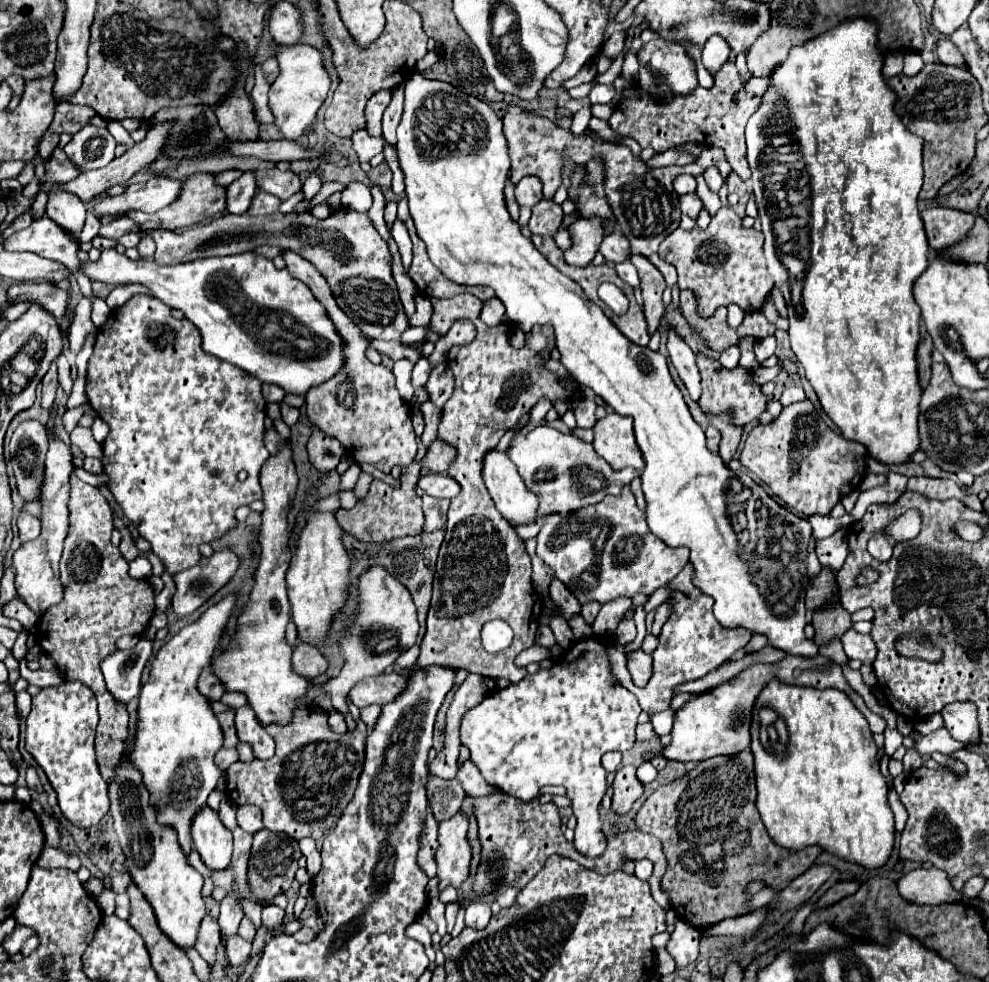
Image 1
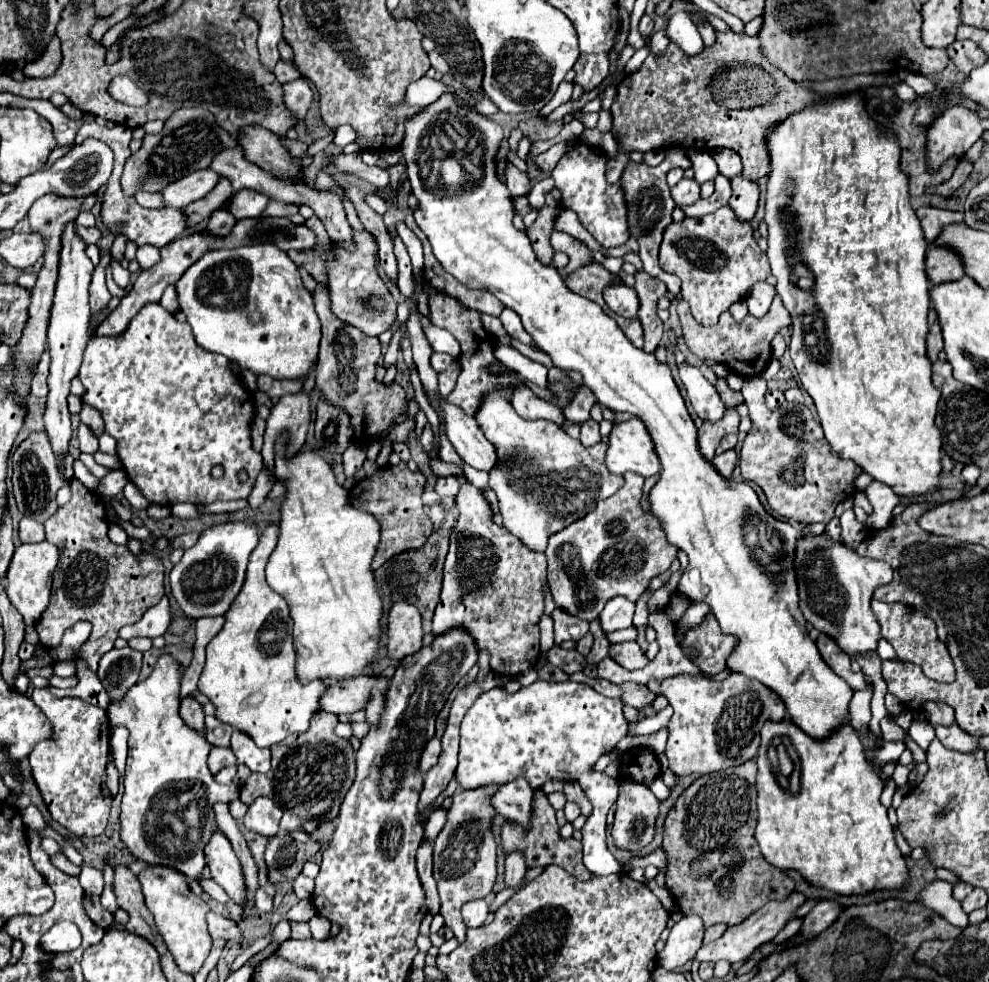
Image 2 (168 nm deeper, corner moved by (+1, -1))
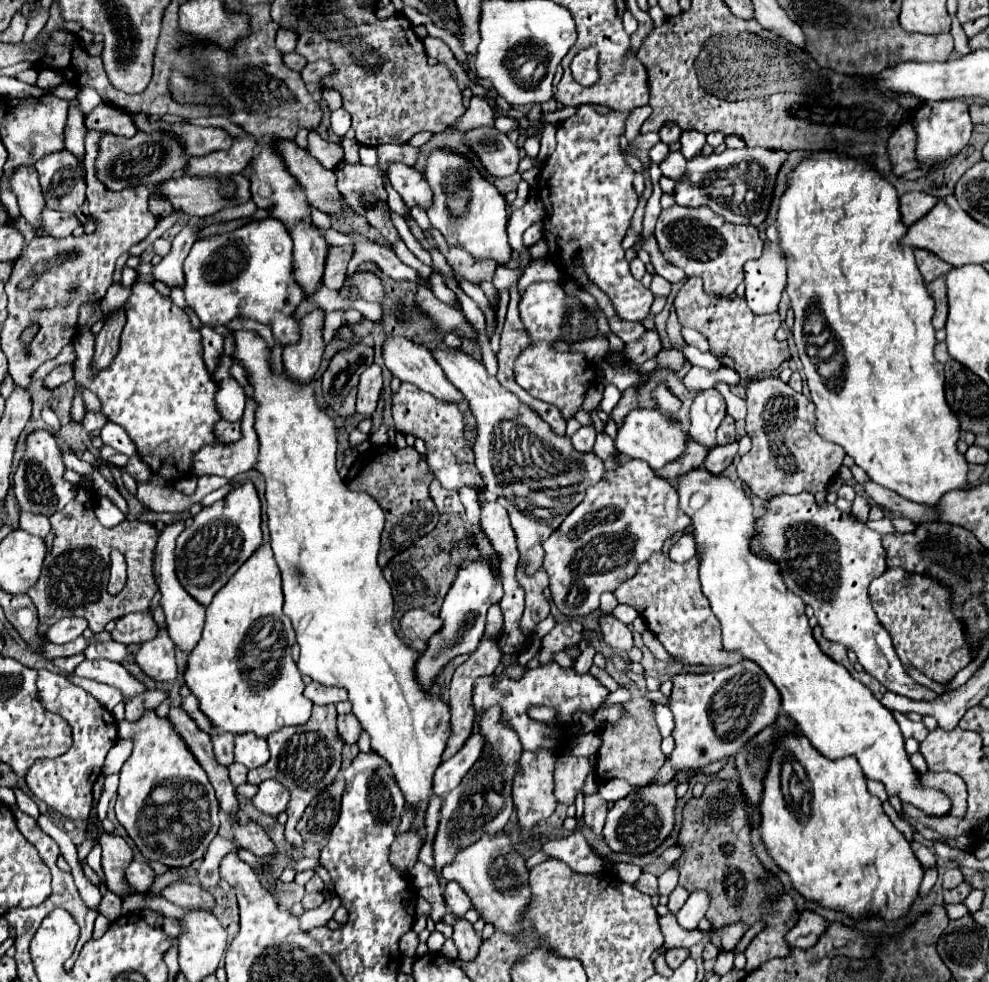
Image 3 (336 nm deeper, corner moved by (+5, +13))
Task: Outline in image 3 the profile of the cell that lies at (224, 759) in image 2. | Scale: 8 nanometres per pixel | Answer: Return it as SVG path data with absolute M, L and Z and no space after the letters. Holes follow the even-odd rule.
M225 732L225 734L213 734L213 750L215 750L215 758L219 764L229 766L233 762L233 734Z

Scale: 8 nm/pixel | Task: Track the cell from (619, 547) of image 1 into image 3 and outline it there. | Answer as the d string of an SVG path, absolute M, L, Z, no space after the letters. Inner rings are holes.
M627 460L619 464L615 470L609 470L607 476L587 488L587 496L583 502L571 510L571 514L561 522L561 526L543 542L545 548L545 570L551 582L551 594L555 606L569 618L585 616L599 608L601 592L613 592L617 584L623 584L637 572L637 568L655 552L663 548L663 544L677 532L689 526L689 518L679 510L679 498L673 486L657 478L649 464L643 460Z

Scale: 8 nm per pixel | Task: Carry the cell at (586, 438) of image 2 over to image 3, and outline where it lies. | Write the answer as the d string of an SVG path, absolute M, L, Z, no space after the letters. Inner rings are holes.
M593 424L581 426L581 428L571 436L575 450L579 450L579 452L591 452L591 450L593 450L593 444L595 444L595 436L597 436L597 432L595 432L595 426L593 426Z

